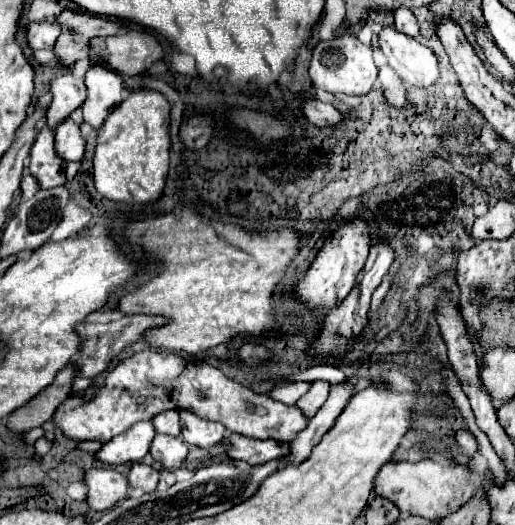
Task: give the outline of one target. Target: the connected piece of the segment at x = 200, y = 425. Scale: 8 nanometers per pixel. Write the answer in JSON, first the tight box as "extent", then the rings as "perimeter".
{"extent":[181,411,225,449],"perimeter":[[[181,411],[181,435],[189,445],[209,449],[211,445],[219,443],[225,437],[225,427],[217,421],[209,421],[203,417],[197,417],[191,411]]]}

